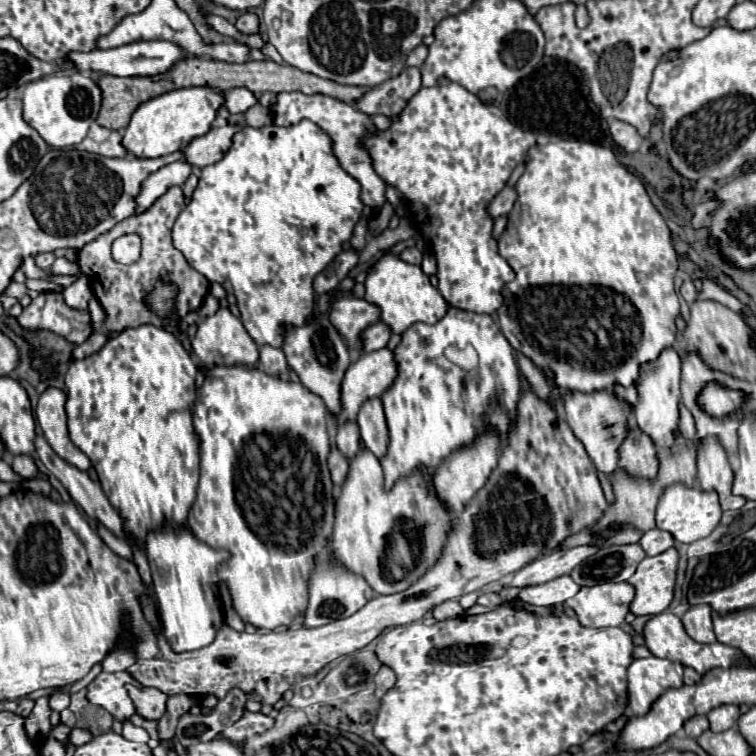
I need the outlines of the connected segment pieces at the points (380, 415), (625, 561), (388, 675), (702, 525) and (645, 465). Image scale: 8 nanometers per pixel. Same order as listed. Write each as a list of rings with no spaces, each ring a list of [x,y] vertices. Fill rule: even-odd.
[[[380,397],[362,403],[358,413],[358,425],[366,449],[370,449],[378,459],[382,459],[388,451],[388,425]]]
[[[638,543],[632,545],[612,545],[594,553],[590,559],[582,561],[570,573],[578,585],[598,585],[604,581],[628,581],[638,563],[646,557]]]
[[[382,665],[380,671],[376,673],[374,681],[376,681],[376,697],[382,699],[382,695],[384,695],[390,687],[394,687],[394,683],[396,683],[396,673],[394,673],[388,665]]]
[[[676,483],[668,487],[660,497],[656,509],[656,527],[672,533],[672,537],[680,543],[694,543],[698,539],[708,537],[720,523],[720,517],[722,517],[722,509],[716,491],[702,491],[696,487],[686,487],[682,483]]]
[[[630,427],[626,439],[622,441],[618,449],[618,465],[624,467],[634,477],[654,479],[658,471],[658,459],[656,459],[656,445],[638,427]]]

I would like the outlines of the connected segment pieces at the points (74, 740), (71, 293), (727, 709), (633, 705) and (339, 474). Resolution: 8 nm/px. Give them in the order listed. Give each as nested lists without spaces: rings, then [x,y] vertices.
[[[74,727],[68,735],[68,741],[66,743],[72,743],[74,747],[80,747],[80,745],[86,745],[88,741],[92,741],[94,735],[88,731],[88,729],[82,729],[82,727]]]
[[[76,279],[70,287],[64,289],[64,299],[66,305],[78,311],[86,311],[88,309],[88,301],[92,299],[92,289],[88,279]]]
[[[720,705],[720,707],[712,709],[706,717],[710,721],[710,731],[722,733],[726,729],[736,727],[740,713],[738,713],[738,707],[736,705]]]
[[[650,655],[628,667],[628,711],[642,717],[670,687],[682,687],[684,666]]]
[[[332,441],[332,451],[328,455],[328,467],[330,467],[330,477],[334,479],[334,485],[340,487],[348,475],[348,465],[350,461],[338,451],[338,447]]]

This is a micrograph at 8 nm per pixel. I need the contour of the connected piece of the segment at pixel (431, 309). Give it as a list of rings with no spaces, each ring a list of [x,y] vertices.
[[[384,255],[370,271],[364,281],[366,295],[364,299],[370,303],[376,303],[382,309],[382,321],[392,327],[394,333],[404,333],[410,325],[422,321],[422,323],[438,323],[446,311],[448,303],[440,295],[440,291],[430,283],[428,275],[422,273],[418,265],[402,263],[394,255]]]

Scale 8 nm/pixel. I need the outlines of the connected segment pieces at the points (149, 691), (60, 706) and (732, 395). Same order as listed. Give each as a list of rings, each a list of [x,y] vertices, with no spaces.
[[[126,685],[130,699],[134,701],[136,713],[140,713],[146,719],[158,721],[162,713],[166,711],[166,695],[154,687],[136,687],[136,685]]]
[[[52,691],[52,695],[50,695],[50,709],[54,709],[54,711],[64,711],[66,707],[70,705],[70,695],[68,693],[64,693],[64,691]]]
[[[708,381],[700,393],[698,393],[698,405],[704,413],[724,419],[728,415],[732,415],[734,411],[740,411],[740,407],[746,401],[746,393],[738,391],[738,389],[730,389],[724,387],[716,381]]]

